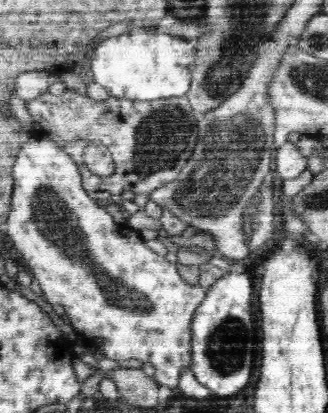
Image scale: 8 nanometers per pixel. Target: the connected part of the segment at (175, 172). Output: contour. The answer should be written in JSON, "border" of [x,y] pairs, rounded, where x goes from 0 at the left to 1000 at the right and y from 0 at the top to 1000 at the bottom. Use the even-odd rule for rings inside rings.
{"border":[[[210,213],[186,230],[159,230],[143,218],[137,228],[82,245],[85,271],[101,286],[95,327],[165,339],[235,395],[253,455],[293,487],[338,479],[381,460],[415,472],[454,470],[473,455],[540,436],[552,407],[582,383],[607,329],[607,286],[570,230],[448,245],[332,230],[317,247]],[[290,339],[332,361],[351,395],[351,412],[332,426],[284,421],[253,387],[253,363]]]}

